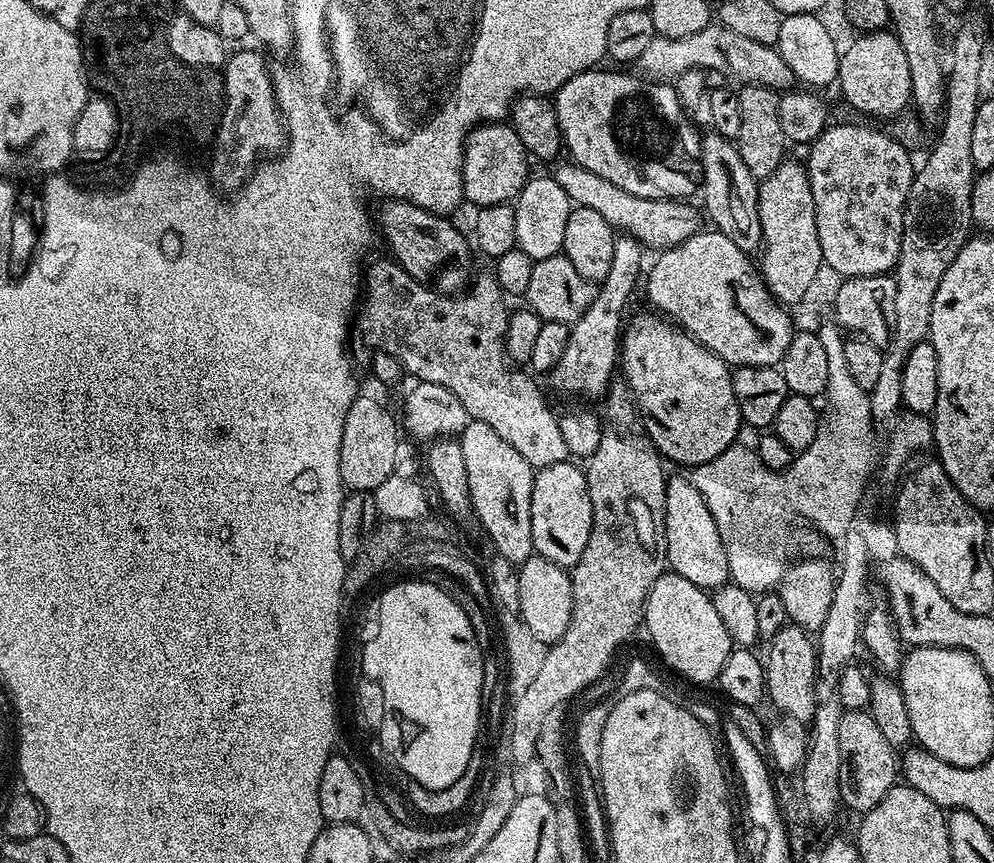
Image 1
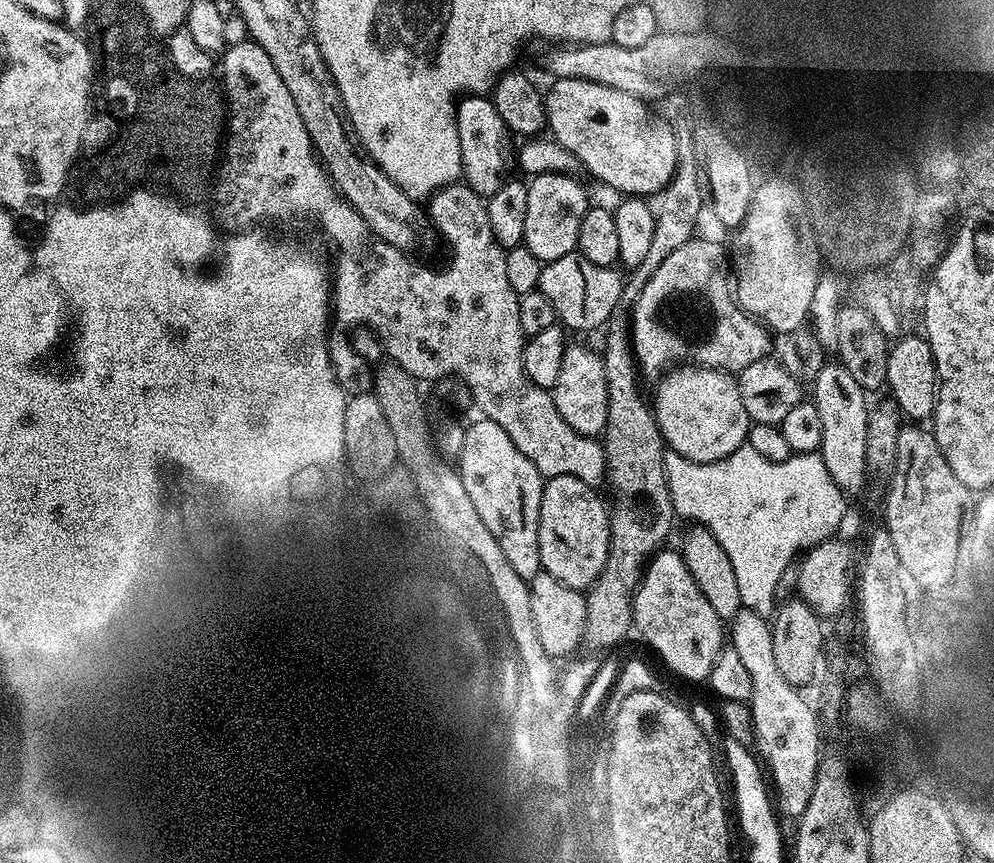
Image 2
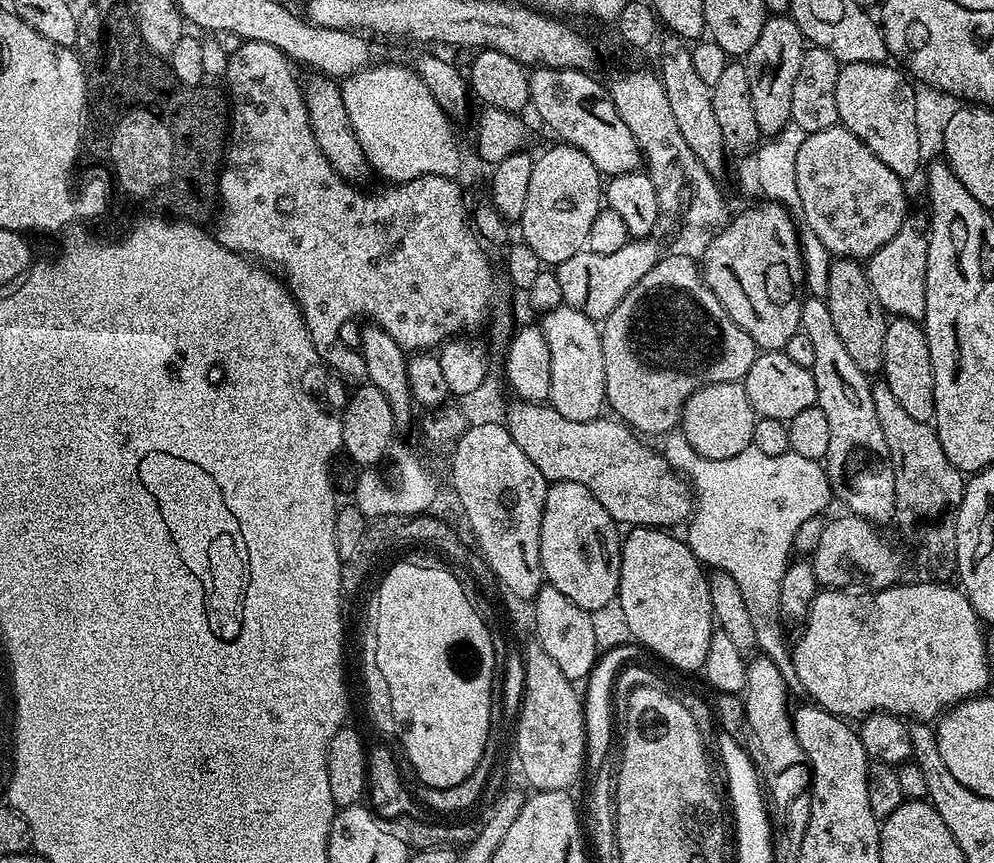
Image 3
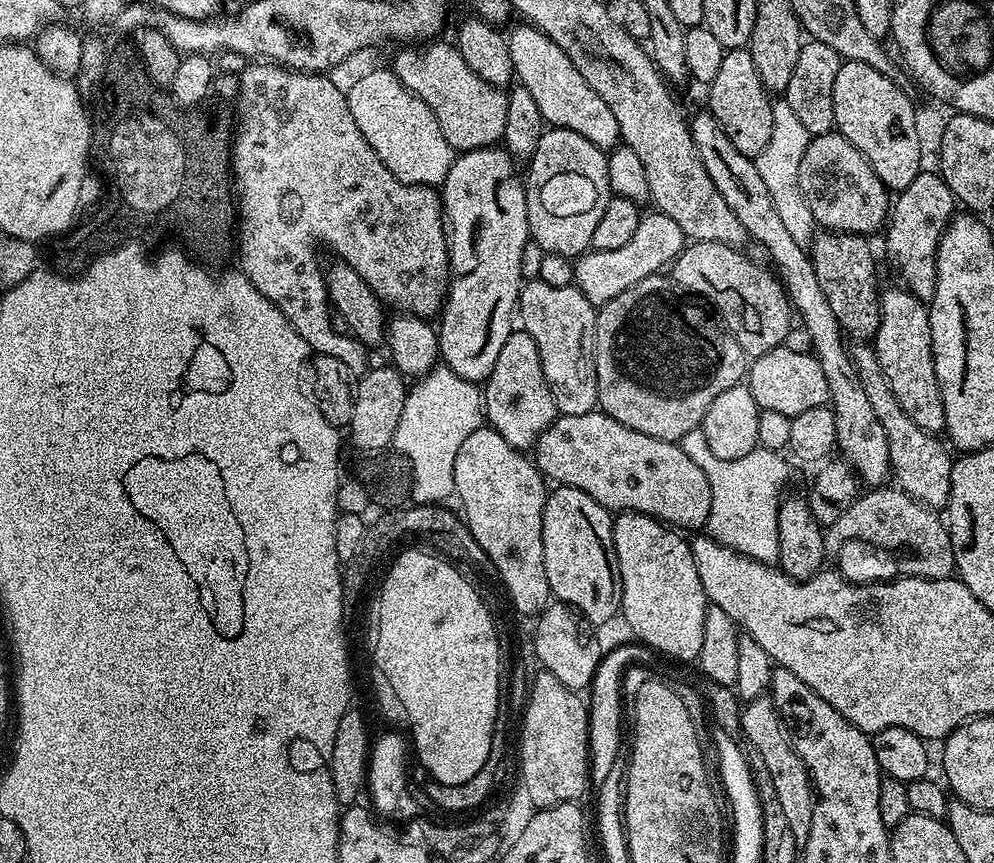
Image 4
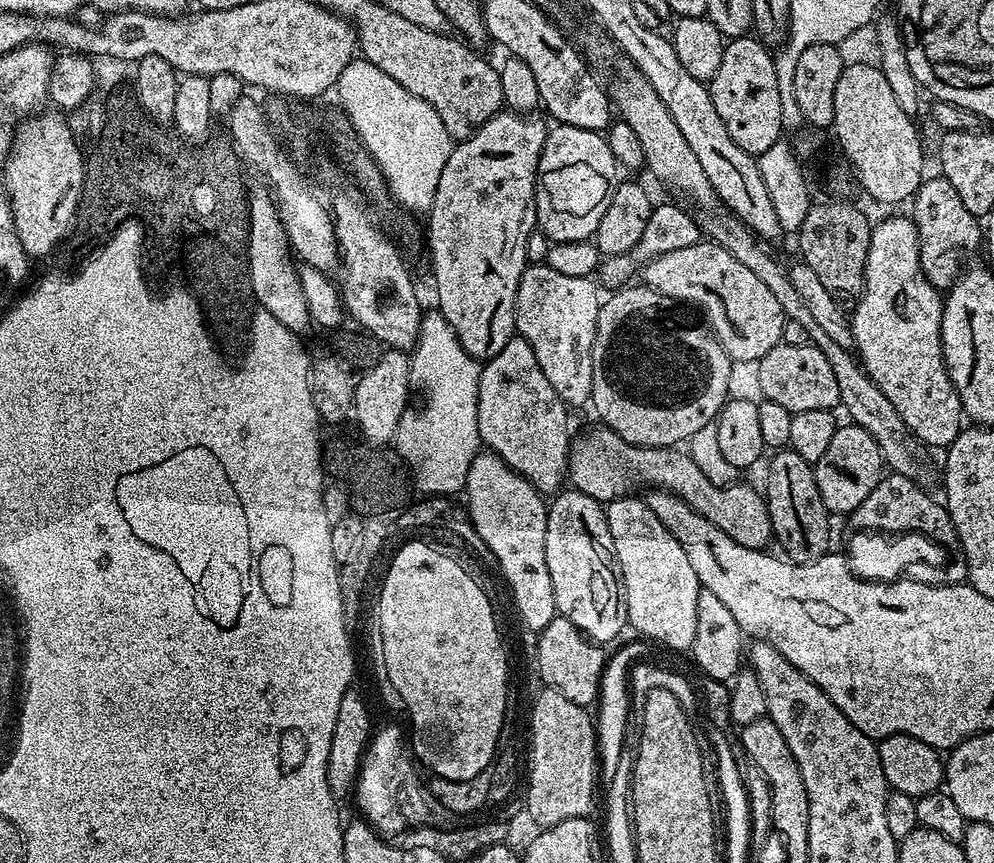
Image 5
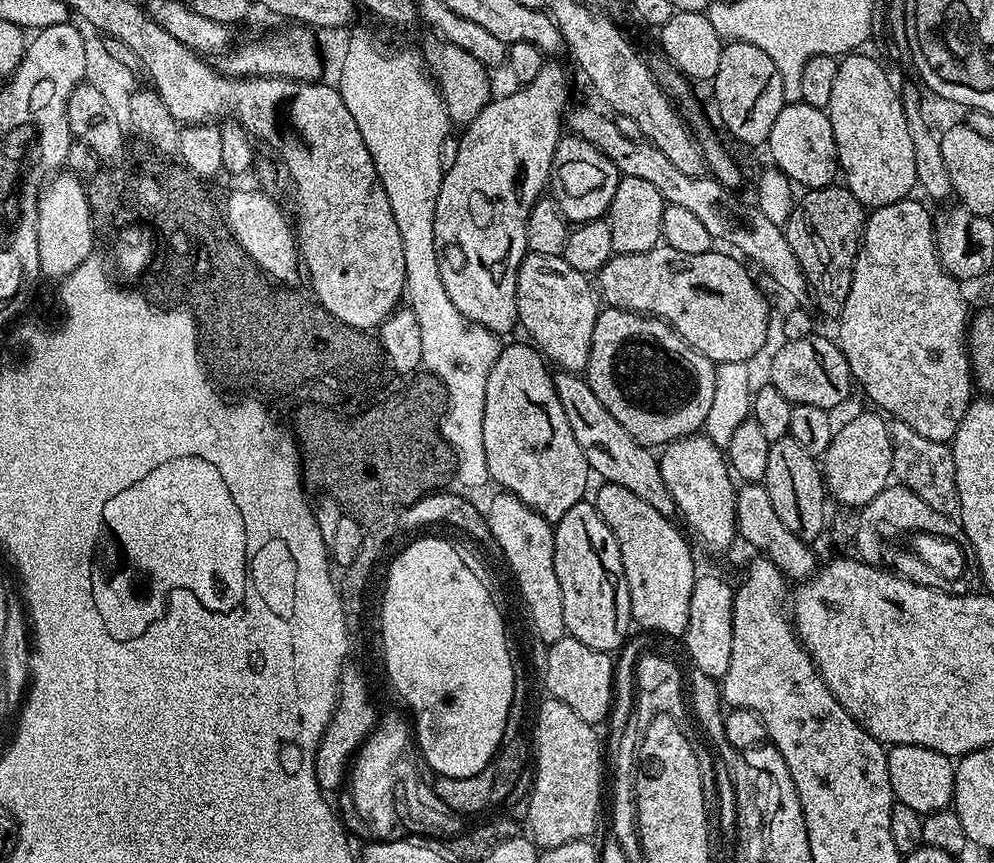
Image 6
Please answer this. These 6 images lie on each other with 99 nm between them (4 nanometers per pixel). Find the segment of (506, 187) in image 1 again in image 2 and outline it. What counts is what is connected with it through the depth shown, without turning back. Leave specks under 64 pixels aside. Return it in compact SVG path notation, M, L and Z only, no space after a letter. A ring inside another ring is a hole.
M468 94L456 104L456 125L460 143L463 183L482 197L489 197L509 179L508 167L514 164L514 143L491 99L484 94Z

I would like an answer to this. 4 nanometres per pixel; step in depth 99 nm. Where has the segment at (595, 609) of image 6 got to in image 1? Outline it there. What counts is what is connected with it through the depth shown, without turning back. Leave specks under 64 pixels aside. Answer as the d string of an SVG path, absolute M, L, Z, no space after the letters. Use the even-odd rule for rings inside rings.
M563 460L539 469L532 478L530 494L530 534L532 551L565 570L571 570L582 558L586 542L590 542L592 507L585 469L576 462Z

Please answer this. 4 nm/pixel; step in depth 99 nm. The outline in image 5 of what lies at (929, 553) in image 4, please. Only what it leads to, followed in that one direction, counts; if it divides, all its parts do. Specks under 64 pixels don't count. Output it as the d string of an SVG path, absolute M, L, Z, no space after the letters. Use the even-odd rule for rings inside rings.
M892 472L881 478L862 504L850 513L852 528L885 534L920 532L948 551L950 563L943 569L943 583L965 583L968 578L968 567L966 566L966 554L958 538L958 530L950 518L947 507L939 499L936 501L932 495L931 491L919 488L910 478Z

